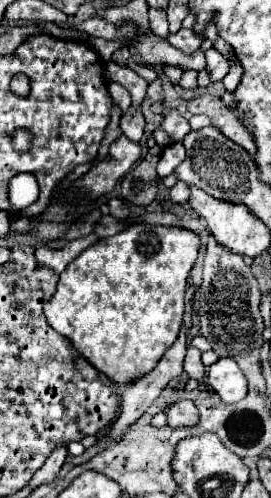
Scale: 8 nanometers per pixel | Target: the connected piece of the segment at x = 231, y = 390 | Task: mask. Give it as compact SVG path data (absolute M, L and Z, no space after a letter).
M219 358L215 364L211 364L207 384L227 404L241 402L247 396L247 380L233 358Z

